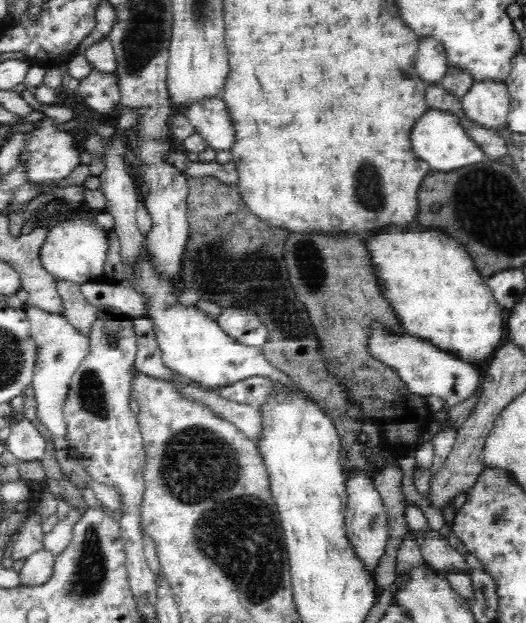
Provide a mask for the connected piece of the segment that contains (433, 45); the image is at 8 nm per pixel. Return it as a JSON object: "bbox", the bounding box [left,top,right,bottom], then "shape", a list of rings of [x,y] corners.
{"bbox":[414,36,446,85],"shape":[[[428,36],[421,38],[415,55],[414,69],[426,85],[438,85],[446,75],[446,52],[438,38]]]}

